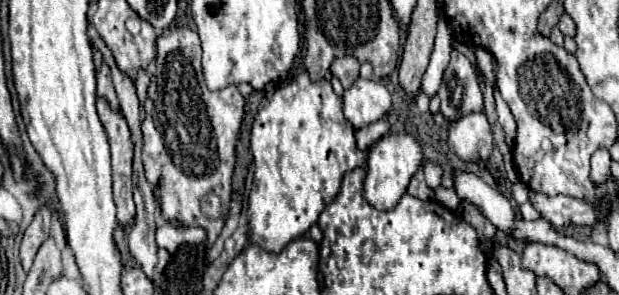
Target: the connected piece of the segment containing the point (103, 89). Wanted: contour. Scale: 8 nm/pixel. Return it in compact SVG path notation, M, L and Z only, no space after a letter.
M102 63L100 71L98 71L98 95L106 97L112 109L118 109L118 99L116 99L116 91L112 85L112 75L110 75L110 67L106 63Z

